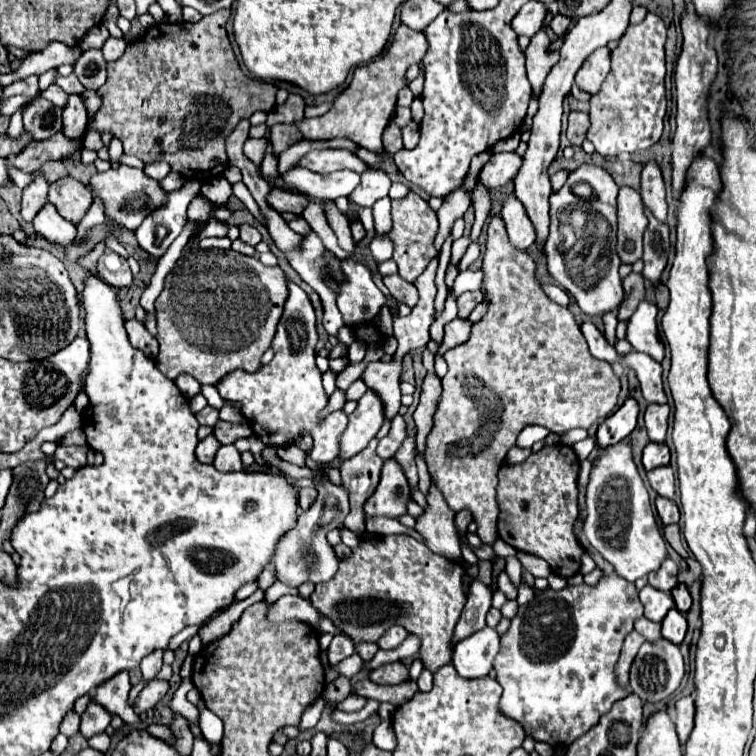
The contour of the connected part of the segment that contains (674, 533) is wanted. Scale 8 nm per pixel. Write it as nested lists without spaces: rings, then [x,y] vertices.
[[[677,524],[665,526],[663,534],[665,534],[665,540],[673,546],[673,550],[675,550],[681,558],[687,558],[687,556],[689,556],[687,550],[685,550],[685,546],[683,546],[683,542],[681,542],[681,532],[679,532],[679,526],[677,526]]]

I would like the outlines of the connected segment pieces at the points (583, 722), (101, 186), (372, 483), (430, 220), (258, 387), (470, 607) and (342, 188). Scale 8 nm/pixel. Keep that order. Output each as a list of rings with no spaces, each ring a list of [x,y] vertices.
[[[603,570],[603,576],[595,586],[579,584],[565,586],[563,590],[535,590],[535,598],[529,604],[519,606],[515,618],[511,618],[509,630],[501,636],[501,650],[493,660],[497,682],[503,686],[499,710],[507,718],[517,720],[533,740],[547,742],[553,748],[569,746],[589,732],[617,700],[631,694],[629,688],[619,686],[615,664],[623,638],[633,630],[633,622],[641,616],[643,606],[635,584],[625,582],[615,570]]]
[[[119,166],[119,168],[109,168],[107,172],[103,174],[95,174],[91,180],[89,180],[89,186],[93,190],[93,194],[97,198],[103,200],[105,204],[105,218],[113,224],[119,224],[127,230],[135,230],[143,218],[153,212],[155,208],[159,208],[167,194],[165,190],[159,186],[157,180],[145,176],[143,170],[137,170],[137,168],[129,168],[129,166]]]
[[[376,437],[373,438],[365,450],[361,450],[357,456],[353,456],[351,460],[341,464],[343,486],[347,488],[349,502],[351,502],[351,512],[345,518],[343,526],[349,528],[351,532],[355,532],[357,536],[365,534],[363,504],[377,488],[381,466],[383,466],[383,460],[375,454],[375,446],[378,445],[378,442]]]
[[[409,192],[405,198],[391,202],[391,216],[393,216],[393,230],[387,236],[395,244],[393,260],[399,268],[399,276],[405,278],[407,282],[415,282],[425,272],[425,266],[437,256],[437,248],[433,246],[433,238],[437,236],[439,230],[437,212],[431,210],[427,200],[423,200],[419,194]]]
[[[289,280],[289,298],[285,300],[285,310],[273,338],[275,358],[255,374],[245,370],[227,374],[217,384],[217,390],[223,400],[241,404],[241,412],[253,428],[253,434],[259,436],[267,446],[285,446],[287,442],[295,442],[295,438],[307,430],[313,436],[313,450],[309,456],[315,462],[333,462],[339,454],[339,438],[347,426],[347,416],[337,410],[329,414],[323,424],[317,420],[317,414],[327,406],[327,396],[321,384],[321,372],[315,364],[315,344],[315,310],[309,296]]]
[[[473,580],[465,608],[461,612],[457,626],[455,626],[451,646],[455,646],[460,640],[481,630],[485,626],[485,614],[489,608],[491,608],[491,590],[485,584],[481,584],[479,580]]]
[[[291,168],[283,178],[287,184],[297,186],[301,192],[325,200],[349,196],[355,190],[355,186],[359,186],[361,182],[361,176],[351,170],[339,170],[323,176],[323,174],[309,172],[305,168]]]

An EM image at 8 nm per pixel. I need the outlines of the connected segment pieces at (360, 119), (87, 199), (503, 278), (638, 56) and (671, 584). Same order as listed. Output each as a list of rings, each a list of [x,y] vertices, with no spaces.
[[[401,24],[397,28],[387,52],[381,58],[377,58],[365,66],[359,66],[353,74],[351,84],[345,88],[343,94],[337,96],[333,108],[321,118],[305,118],[305,120],[297,122],[299,130],[303,132],[303,136],[307,140],[349,138],[361,148],[372,152],[381,152],[384,149],[381,134],[383,134],[385,126],[389,124],[391,114],[395,110],[397,92],[405,86],[405,82],[403,82],[405,72],[411,64],[419,64],[423,60],[425,52],[427,52],[425,34],[415,32],[415,30]]]
[[[65,176],[49,186],[49,202],[65,220],[77,226],[91,208],[93,196],[87,186],[83,186],[71,176]]]
[[[499,216],[491,218],[487,230],[481,272],[481,292],[489,306],[483,318],[473,324],[469,340],[445,354],[449,372],[443,378],[443,392],[433,416],[433,430],[427,436],[425,460],[429,474],[435,476],[437,486],[445,494],[449,508],[455,512],[469,508],[473,512],[473,520],[477,522],[477,536],[483,544],[493,546],[497,540],[499,514],[495,502],[497,472],[505,460],[505,454],[513,448],[517,434],[531,424],[545,426],[555,434],[561,434],[569,428],[589,428],[613,412],[621,382],[611,370],[611,364],[601,362],[589,354],[587,342],[571,310],[547,298],[535,278],[535,260],[509,242],[505,224]]]
[[[647,14],[641,24],[631,24],[611,52],[611,70],[601,90],[591,96],[591,126],[587,140],[601,156],[647,150],[659,142],[665,118],[665,40],[667,28],[657,14]]]
[[[665,558],[661,568],[649,574],[649,584],[661,592],[671,592],[677,586],[677,564],[671,558]]]

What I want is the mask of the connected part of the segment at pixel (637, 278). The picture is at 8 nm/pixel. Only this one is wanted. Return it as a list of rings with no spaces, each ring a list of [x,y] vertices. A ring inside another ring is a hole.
[[[629,274],[623,280],[623,290],[625,290],[625,298],[619,306],[619,314],[617,320],[629,320],[631,314],[635,312],[637,304],[643,300],[645,296],[645,288],[643,288],[643,274]]]

